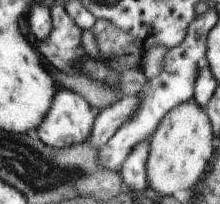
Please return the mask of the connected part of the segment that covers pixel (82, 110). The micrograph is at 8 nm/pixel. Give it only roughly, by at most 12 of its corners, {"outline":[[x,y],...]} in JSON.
{"outline":[[58,85],[36,129],[52,149],[88,139],[96,113]]}

